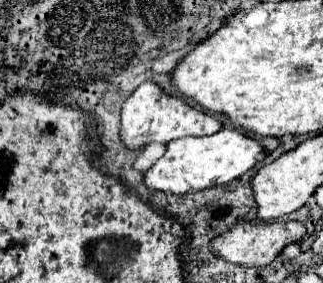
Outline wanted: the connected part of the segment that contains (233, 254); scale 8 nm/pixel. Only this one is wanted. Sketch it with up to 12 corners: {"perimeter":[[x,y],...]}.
{"perimeter":[[237,223],[211,239],[215,257],[265,267],[305,227]]}

